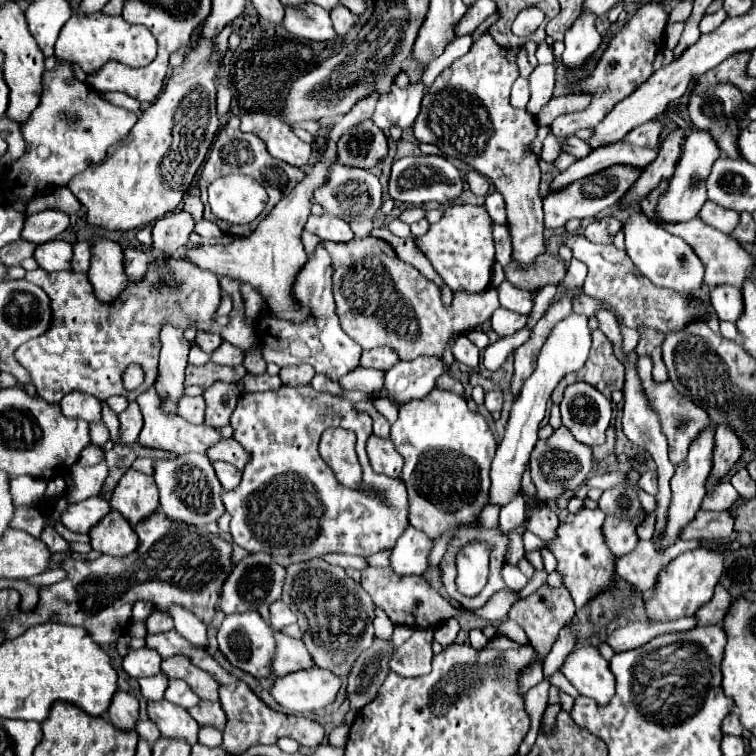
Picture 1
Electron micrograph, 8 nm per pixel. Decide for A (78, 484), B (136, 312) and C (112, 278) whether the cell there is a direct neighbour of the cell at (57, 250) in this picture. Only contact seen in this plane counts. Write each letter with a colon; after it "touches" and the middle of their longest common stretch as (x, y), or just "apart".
A: apart
B: touches (53, 273)
C: apart

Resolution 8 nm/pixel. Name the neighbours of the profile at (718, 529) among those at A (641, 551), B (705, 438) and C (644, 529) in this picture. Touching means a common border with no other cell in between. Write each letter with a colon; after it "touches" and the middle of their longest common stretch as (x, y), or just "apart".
A: touches (689, 539)
B: touches (687, 523)
C: apart

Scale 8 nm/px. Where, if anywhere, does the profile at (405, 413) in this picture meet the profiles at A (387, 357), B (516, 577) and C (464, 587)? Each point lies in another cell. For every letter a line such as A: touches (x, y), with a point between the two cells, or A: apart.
A: apart
B: touches (502, 575)
C: touches (456, 568)

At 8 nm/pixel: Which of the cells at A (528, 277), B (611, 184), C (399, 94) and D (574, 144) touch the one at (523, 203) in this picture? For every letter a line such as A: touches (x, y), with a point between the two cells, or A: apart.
A: touches (526, 266)
B: touches (543, 213)
C: touches (419, 109)
D: apart

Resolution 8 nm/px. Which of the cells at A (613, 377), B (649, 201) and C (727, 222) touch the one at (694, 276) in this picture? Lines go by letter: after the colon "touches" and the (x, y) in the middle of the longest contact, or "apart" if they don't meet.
A: apart
B: touches (650, 218)
C: apart

